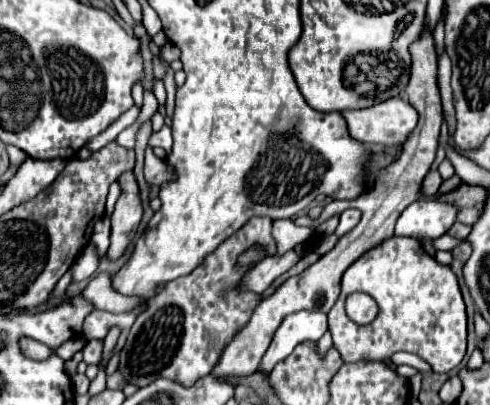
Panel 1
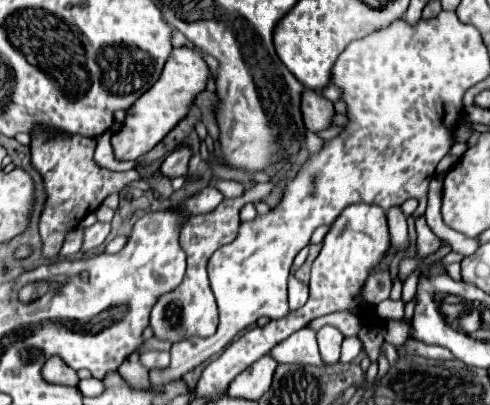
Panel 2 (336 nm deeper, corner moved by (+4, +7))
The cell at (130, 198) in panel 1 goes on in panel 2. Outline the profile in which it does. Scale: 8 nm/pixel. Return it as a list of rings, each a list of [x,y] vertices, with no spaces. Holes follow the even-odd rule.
[[[186,46],[172,50],[160,74],[160,80],[148,92],[144,92],[144,96],[140,96],[138,102],[134,102],[134,106],[128,110],[124,126],[116,134],[112,134],[114,156],[118,160],[136,160],[148,150],[152,150],[186,116],[196,94],[204,90],[206,78],[208,78],[208,66],[198,52]]]

